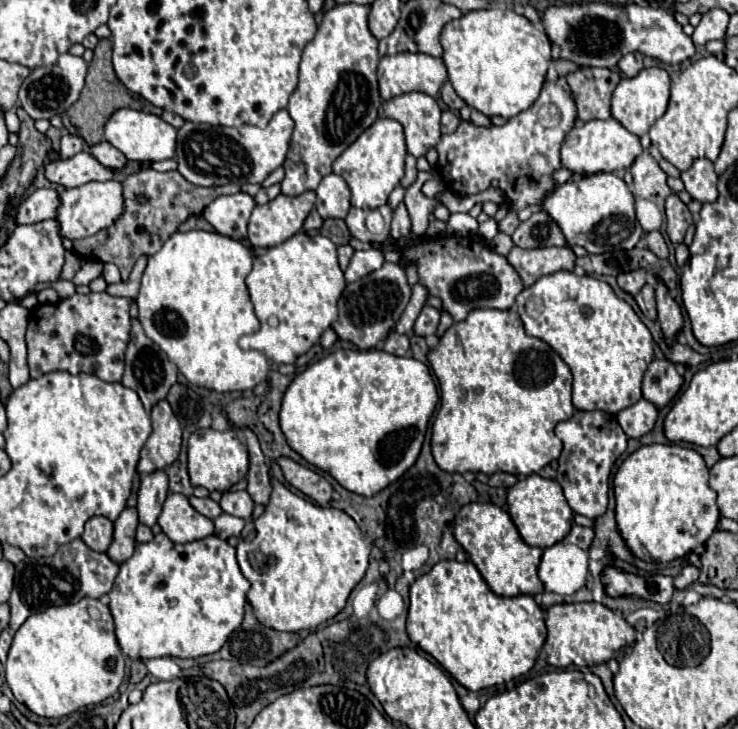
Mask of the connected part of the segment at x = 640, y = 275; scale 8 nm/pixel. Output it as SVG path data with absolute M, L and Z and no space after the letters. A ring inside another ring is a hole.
M636 270L636 272L628 272L628 274L620 274L616 280L618 280L618 286L624 292L636 296L642 290L642 286L646 284L646 272L644 270Z

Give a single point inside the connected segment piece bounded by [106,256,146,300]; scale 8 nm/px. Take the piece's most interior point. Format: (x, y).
(129, 289)

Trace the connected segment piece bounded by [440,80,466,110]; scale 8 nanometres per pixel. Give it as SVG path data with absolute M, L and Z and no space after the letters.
M446 80L446 82L444 82L440 96L442 96L444 104L446 104L450 110L460 110L462 106L466 106L466 102L464 102L464 100L462 100L462 98L460 98L456 92L454 92L454 88L452 88L450 80Z

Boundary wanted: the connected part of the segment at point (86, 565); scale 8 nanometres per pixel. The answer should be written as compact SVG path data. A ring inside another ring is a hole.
M80 538L70 544L62 544L54 556L48 558L26 558L16 566L14 590L10 596L10 628L18 630L24 620L32 614L44 612L50 606L74 604L84 596L100 598L110 592L112 582L118 574L118 564L106 554L90 550Z

